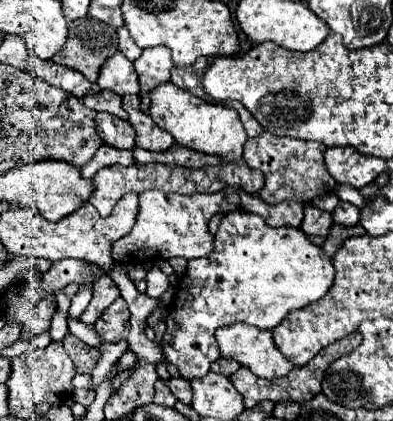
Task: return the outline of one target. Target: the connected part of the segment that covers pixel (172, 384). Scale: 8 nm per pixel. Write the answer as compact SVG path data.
M177 377L177 379L167 379L165 381L167 383L167 387L179 397L179 401L183 401L183 403L191 403L191 395L193 395L193 391L191 391L191 385L189 385L189 381L187 379L183 379L183 377Z

